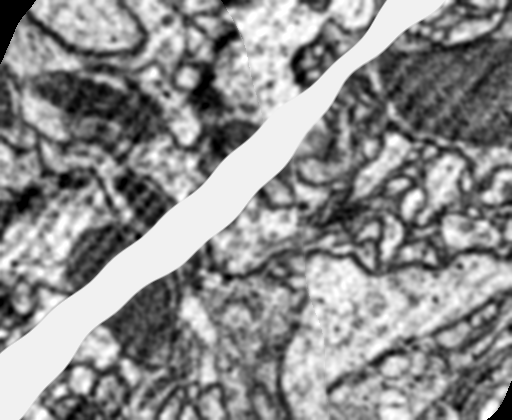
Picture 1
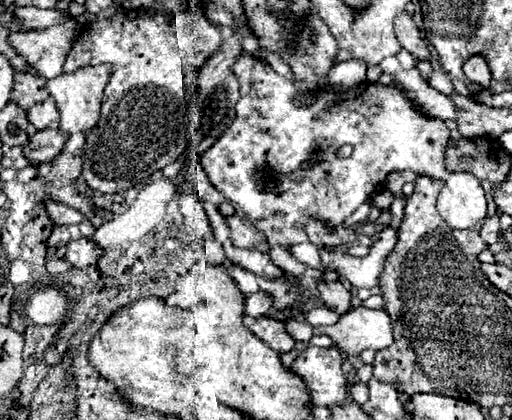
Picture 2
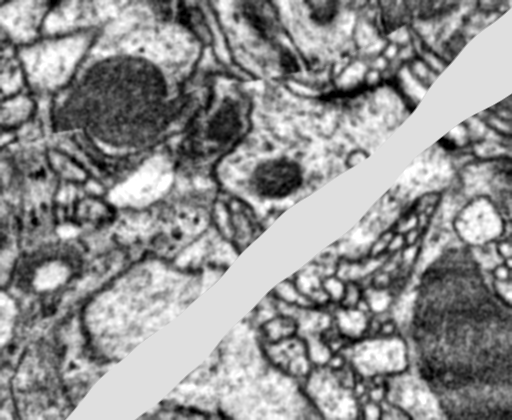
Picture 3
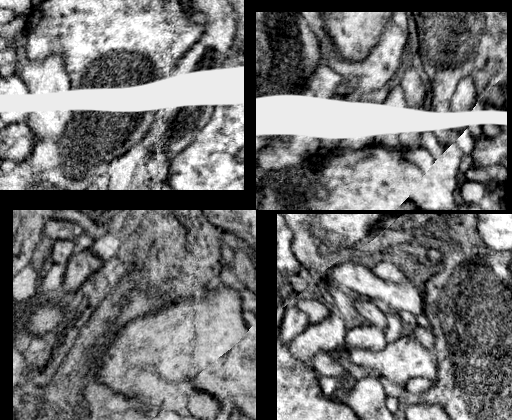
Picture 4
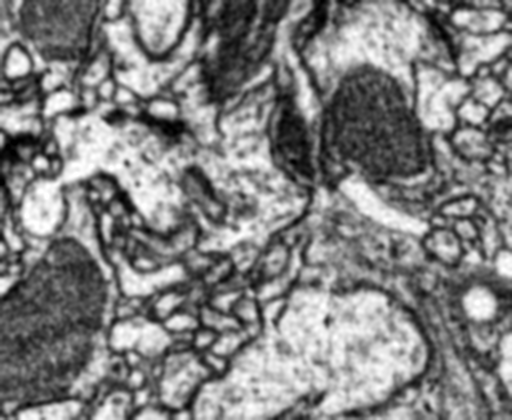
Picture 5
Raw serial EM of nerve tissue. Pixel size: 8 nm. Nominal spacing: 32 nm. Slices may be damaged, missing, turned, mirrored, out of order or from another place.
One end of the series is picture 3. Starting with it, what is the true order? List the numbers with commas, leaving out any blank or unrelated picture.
3, 2, 5, 1, 4

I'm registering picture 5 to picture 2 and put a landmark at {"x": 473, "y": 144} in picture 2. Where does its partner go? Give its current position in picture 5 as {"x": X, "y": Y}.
{"x": 33, "y": 144}

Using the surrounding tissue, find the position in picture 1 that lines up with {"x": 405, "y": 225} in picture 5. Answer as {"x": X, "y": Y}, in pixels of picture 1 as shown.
{"x": 210, "y": 363}

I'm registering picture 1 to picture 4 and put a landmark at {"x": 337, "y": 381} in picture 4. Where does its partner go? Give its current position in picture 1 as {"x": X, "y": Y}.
{"x": 431, "y": 250}

